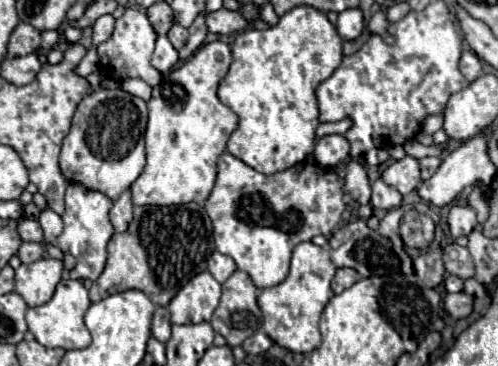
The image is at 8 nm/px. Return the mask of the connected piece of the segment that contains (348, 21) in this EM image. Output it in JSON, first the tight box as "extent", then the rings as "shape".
{"extent":[337,8,363,40],"shape":[[[349,8],[349,10],[343,10],[339,14],[339,20],[337,20],[337,32],[343,40],[355,40],[361,36],[363,32],[363,12],[361,8]]]}

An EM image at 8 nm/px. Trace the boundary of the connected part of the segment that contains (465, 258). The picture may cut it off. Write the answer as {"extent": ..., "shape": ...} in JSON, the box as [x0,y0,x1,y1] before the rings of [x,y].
{"extent":[443,244,475,280],"shape":[[[447,244],[443,248],[443,252],[445,252],[443,262],[445,262],[447,272],[459,276],[461,280],[467,280],[467,278],[473,278],[475,276],[473,260],[471,260],[467,248],[461,248],[459,244]]]}

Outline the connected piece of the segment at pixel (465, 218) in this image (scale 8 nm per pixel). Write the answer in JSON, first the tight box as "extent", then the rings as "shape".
{"extent":[447,206,477,238],"shape":[[[453,206],[447,222],[449,222],[449,230],[453,238],[469,236],[477,228],[477,214],[469,206]]]}

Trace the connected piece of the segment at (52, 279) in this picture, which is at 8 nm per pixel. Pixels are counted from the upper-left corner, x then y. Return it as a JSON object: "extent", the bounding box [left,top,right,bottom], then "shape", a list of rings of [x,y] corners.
{"extent":[15,258,63,306],"shape":[[[41,258],[31,264],[21,264],[15,272],[15,292],[19,292],[29,306],[39,306],[51,300],[61,278],[63,260]]]}

